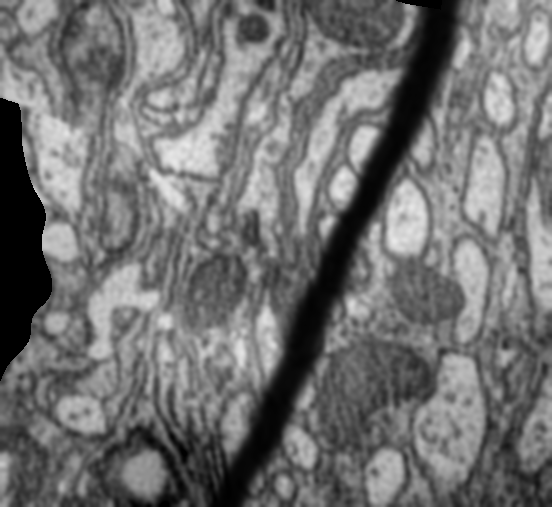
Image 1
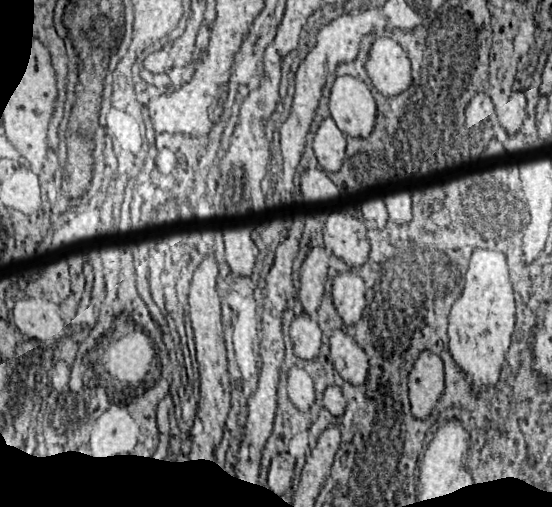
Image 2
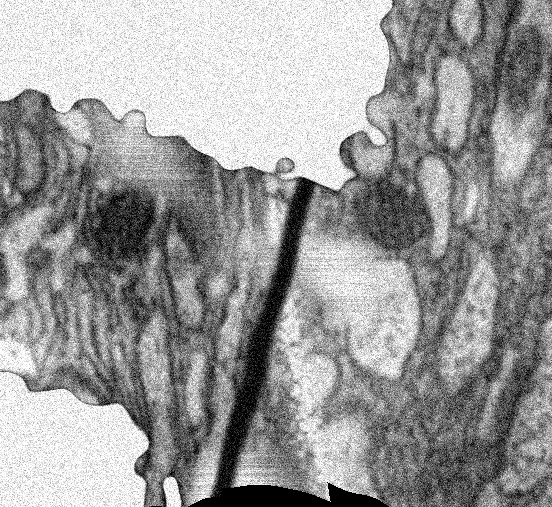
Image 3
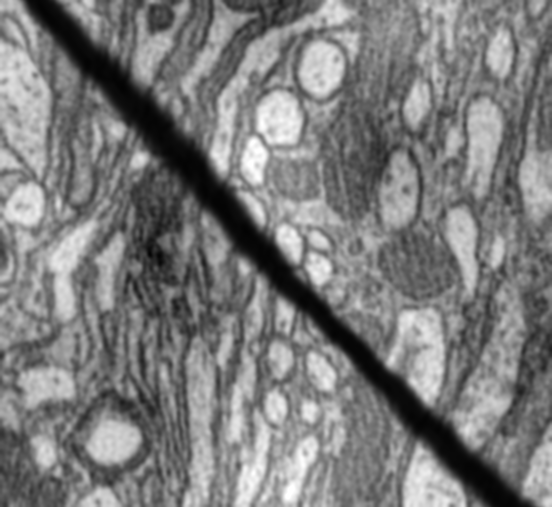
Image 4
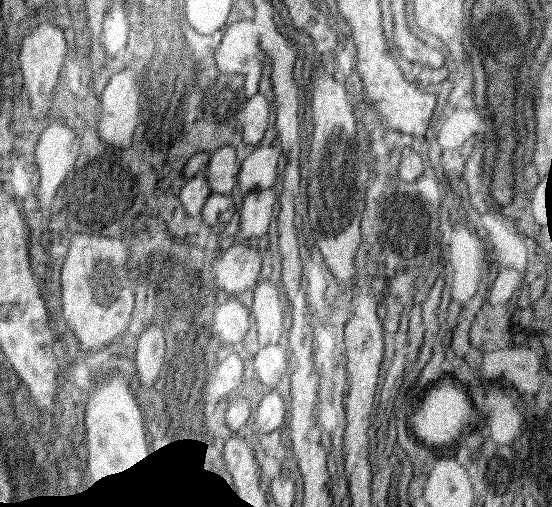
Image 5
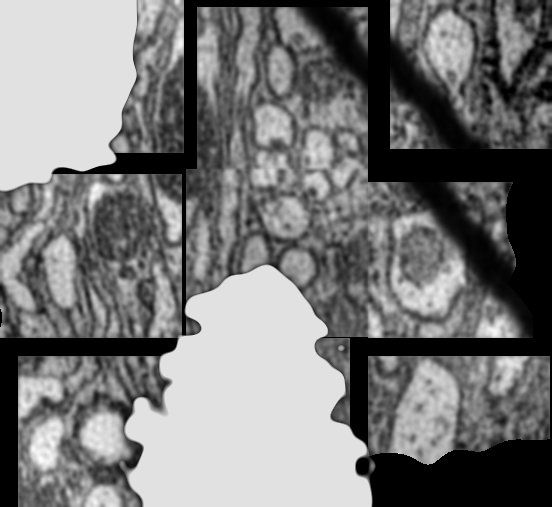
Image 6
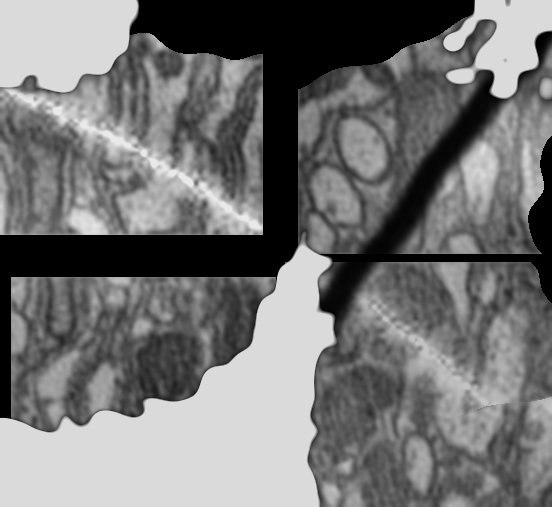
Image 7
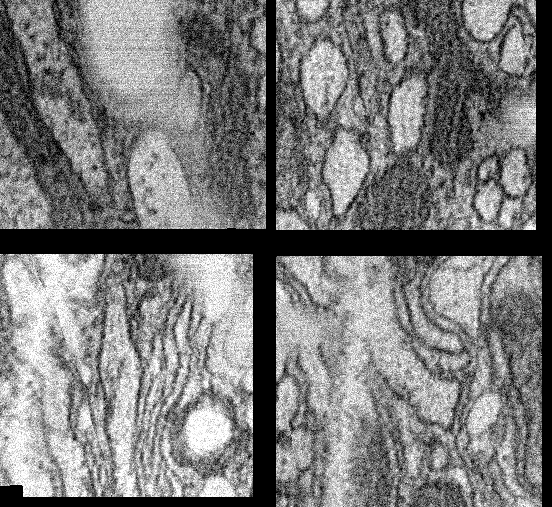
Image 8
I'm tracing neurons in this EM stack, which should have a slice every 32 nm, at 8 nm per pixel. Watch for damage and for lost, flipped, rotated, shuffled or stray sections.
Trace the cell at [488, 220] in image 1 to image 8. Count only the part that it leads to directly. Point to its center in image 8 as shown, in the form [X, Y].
[323, 73]

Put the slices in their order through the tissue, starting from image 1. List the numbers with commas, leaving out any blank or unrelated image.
1, 2, 3, 4, 7, 5, 6, 8

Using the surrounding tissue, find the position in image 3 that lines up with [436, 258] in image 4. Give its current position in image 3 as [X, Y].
[410, 205]

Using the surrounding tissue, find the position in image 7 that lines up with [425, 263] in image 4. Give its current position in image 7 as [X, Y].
[417, 299]

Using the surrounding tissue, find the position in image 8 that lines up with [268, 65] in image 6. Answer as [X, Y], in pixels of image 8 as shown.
[295, 394]

